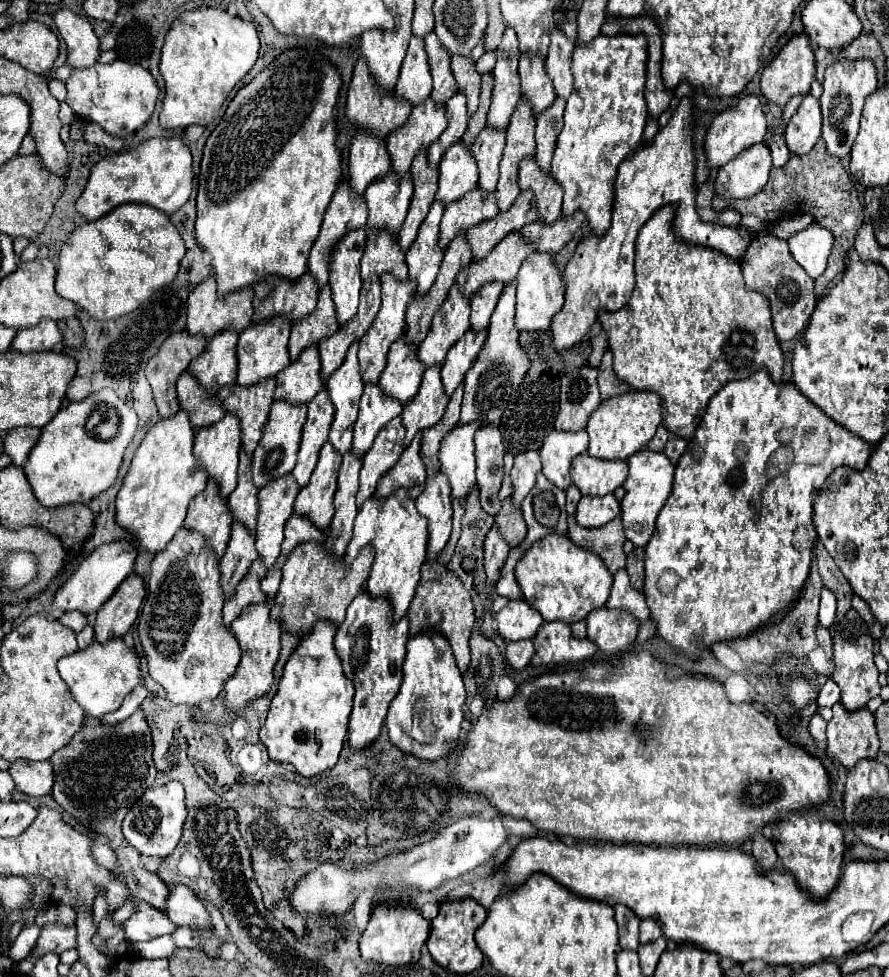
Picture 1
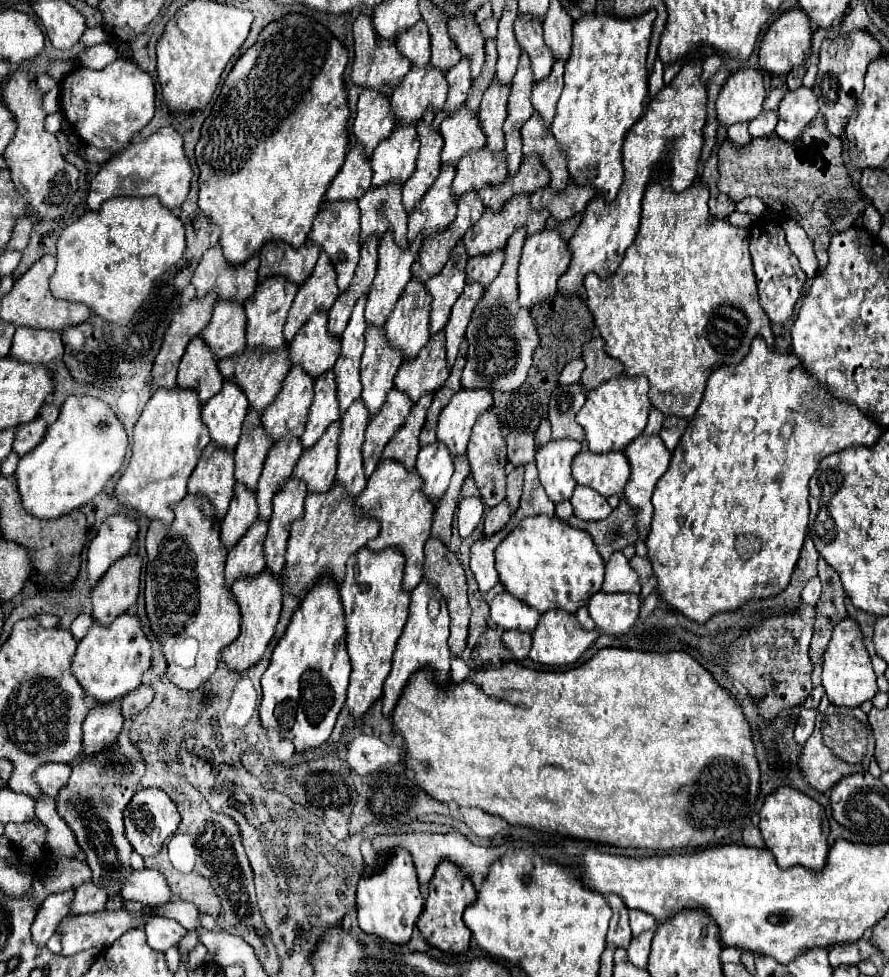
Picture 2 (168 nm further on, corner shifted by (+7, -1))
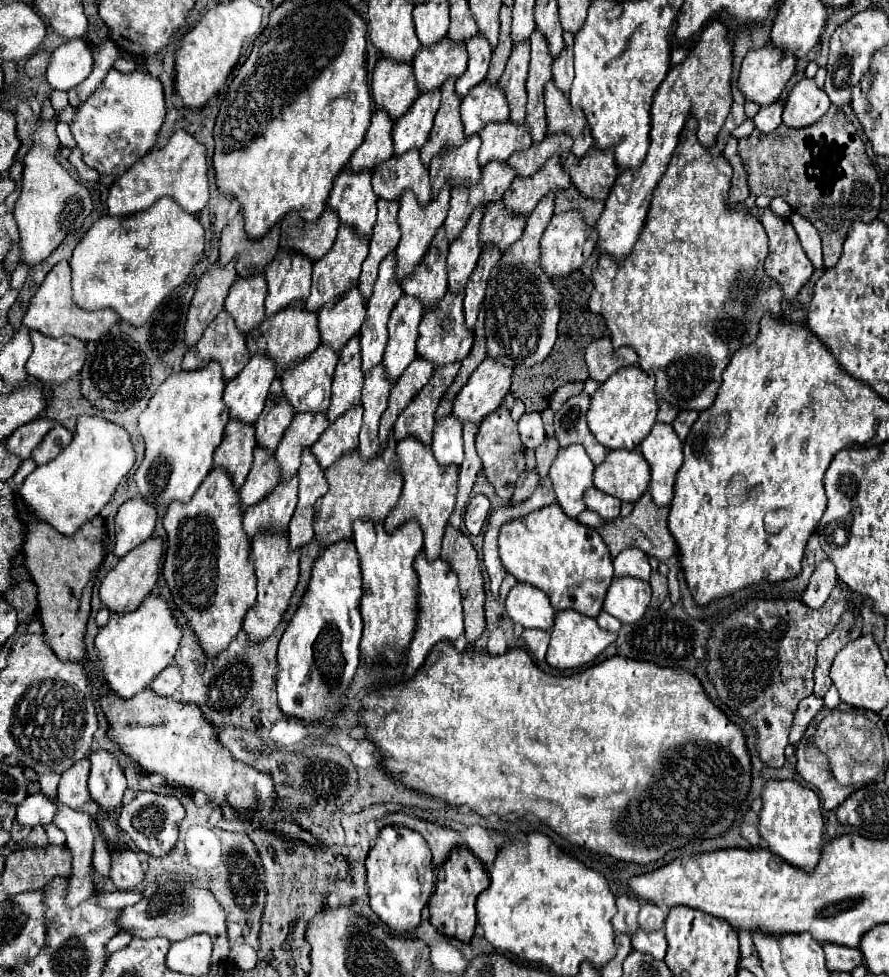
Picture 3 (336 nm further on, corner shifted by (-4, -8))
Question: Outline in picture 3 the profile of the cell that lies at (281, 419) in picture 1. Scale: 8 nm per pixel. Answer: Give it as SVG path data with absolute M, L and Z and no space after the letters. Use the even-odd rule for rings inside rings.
M319 347L305 363L297 363L283 375L283 393L295 413L327 411L337 357L329 347Z

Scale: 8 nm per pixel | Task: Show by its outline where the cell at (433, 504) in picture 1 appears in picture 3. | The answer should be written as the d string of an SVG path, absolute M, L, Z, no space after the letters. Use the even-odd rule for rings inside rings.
M451 415L435 425L433 433L433 455L441 467L461 467L463 463L463 437L461 437L461 423Z

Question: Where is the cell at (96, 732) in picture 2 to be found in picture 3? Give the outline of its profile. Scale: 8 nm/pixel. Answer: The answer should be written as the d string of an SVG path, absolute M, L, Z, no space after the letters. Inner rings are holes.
M93 751L89 759L91 759L89 791L93 801L105 809L117 809L127 789L123 767L119 765L117 757L109 751Z

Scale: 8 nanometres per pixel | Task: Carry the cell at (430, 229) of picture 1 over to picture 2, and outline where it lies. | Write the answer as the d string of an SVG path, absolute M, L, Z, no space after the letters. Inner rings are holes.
M442 164L440 176L436 182L428 188L426 196L418 202L418 208L410 212L408 216L408 240L412 242L416 236L428 238L436 230L448 228L456 218L458 200L454 200L452 194L452 180L454 180L456 166L454 164Z

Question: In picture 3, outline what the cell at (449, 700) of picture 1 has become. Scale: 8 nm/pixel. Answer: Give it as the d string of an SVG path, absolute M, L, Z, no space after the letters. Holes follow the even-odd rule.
M423 551L415 559L415 571L419 577L419 623L417 623L415 639L407 651L405 679L413 677L417 673L417 669L425 663L433 645L437 645L439 641L455 643L459 639L459 635L463 635L463 611L461 611L461 593L459 593L457 575L441 559L429 563L425 559Z

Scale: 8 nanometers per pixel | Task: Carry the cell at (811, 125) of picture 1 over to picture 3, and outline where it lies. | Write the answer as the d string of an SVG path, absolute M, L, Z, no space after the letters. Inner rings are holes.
M803 79L791 89L785 101L783 123L793 129L809 127L827 113L829 105L831 103L825 91L819 89L813 79Z

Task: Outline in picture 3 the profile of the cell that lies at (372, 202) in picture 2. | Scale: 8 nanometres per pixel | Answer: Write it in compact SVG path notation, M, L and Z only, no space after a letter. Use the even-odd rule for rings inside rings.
M413 151L413 155L401 155L401 159L391 157L385 167L377 167L373 191L383 201L399 201L405 191L413 191L417 203L425 207L429 203L429 171L421 167L419 153Z

